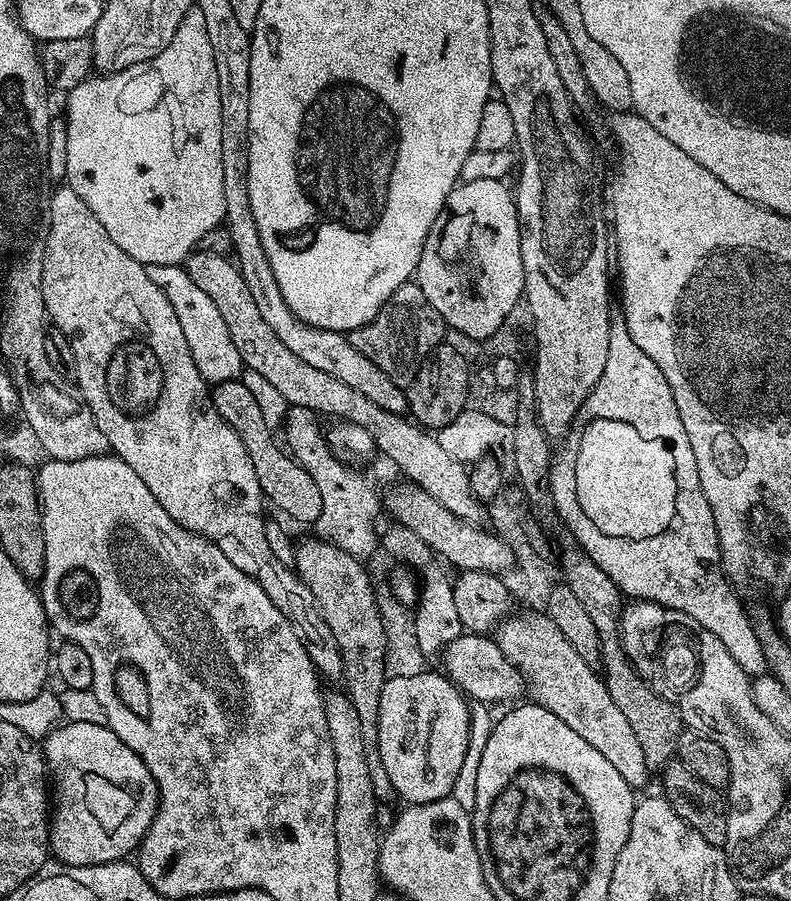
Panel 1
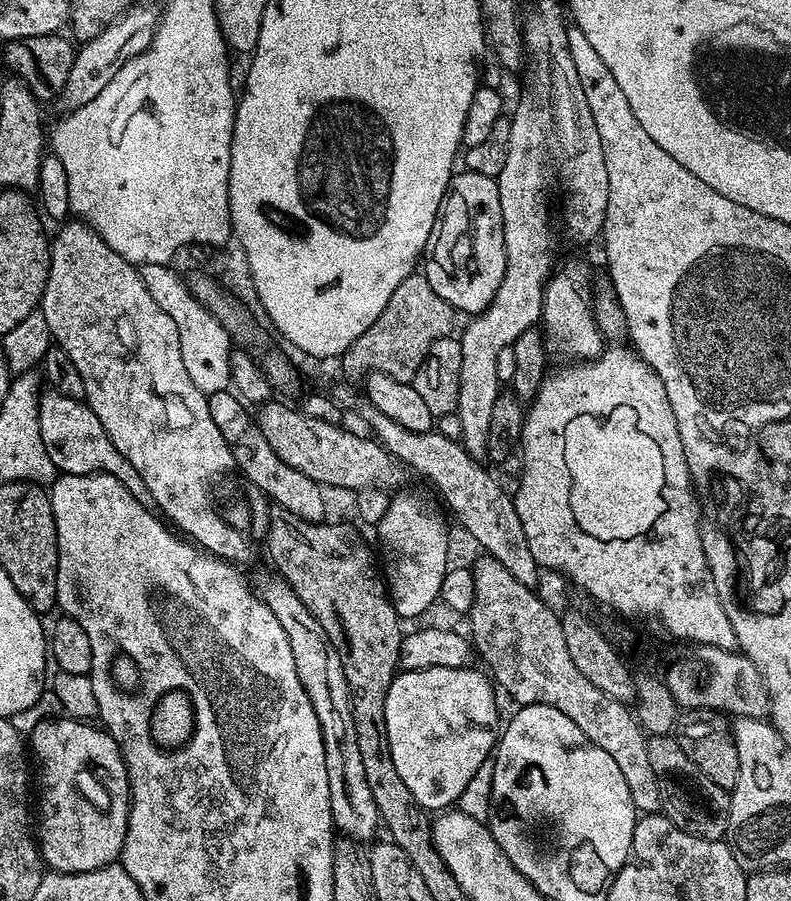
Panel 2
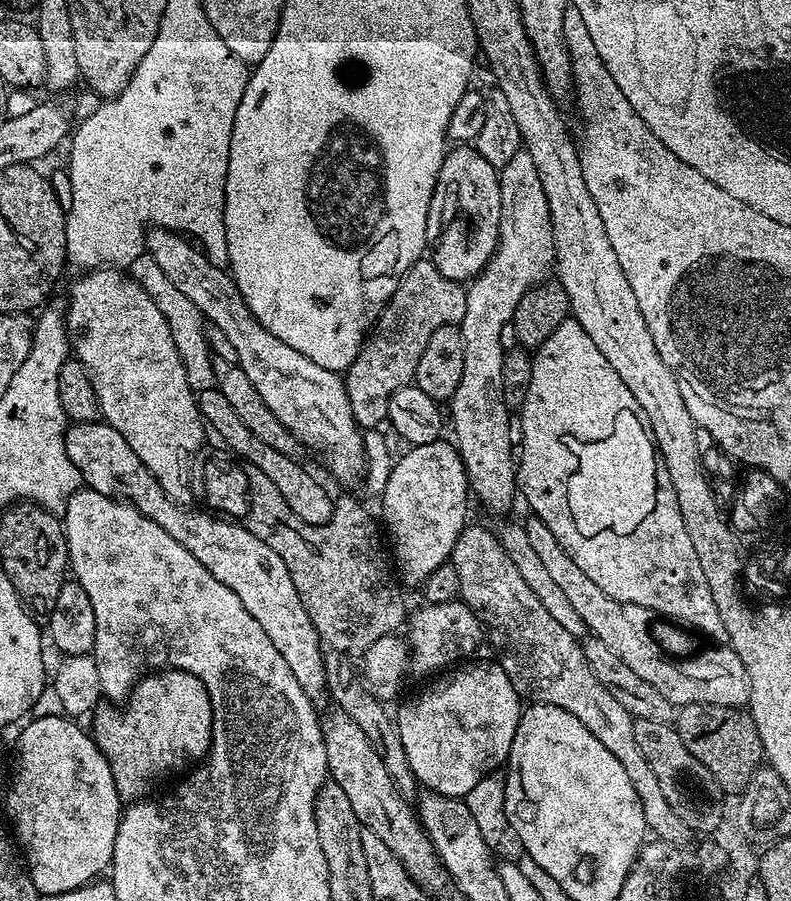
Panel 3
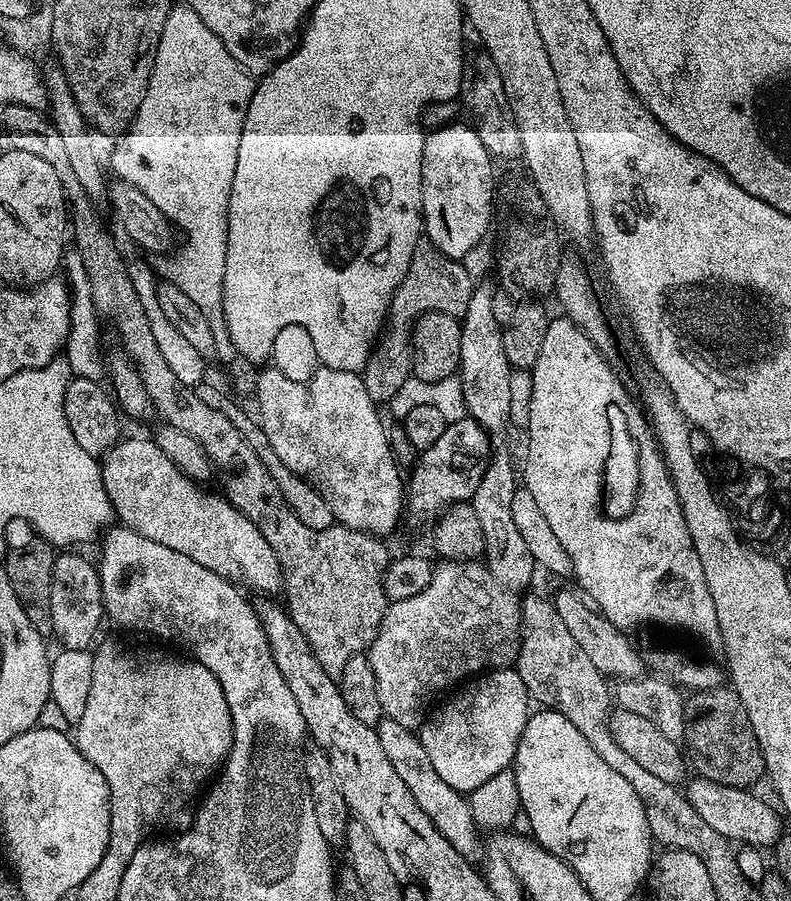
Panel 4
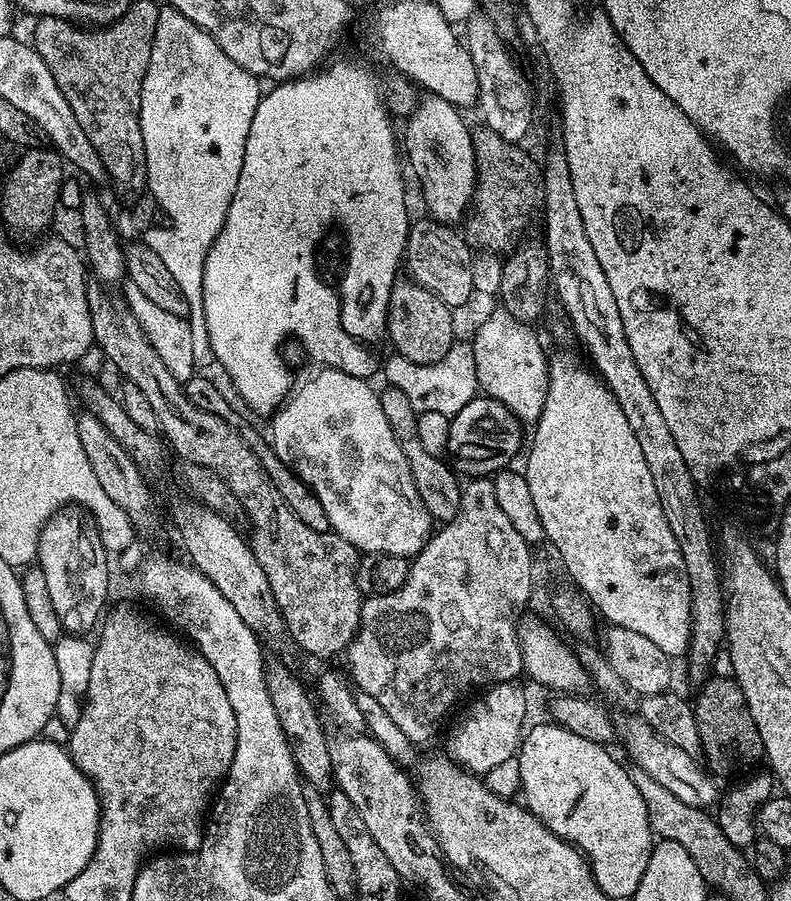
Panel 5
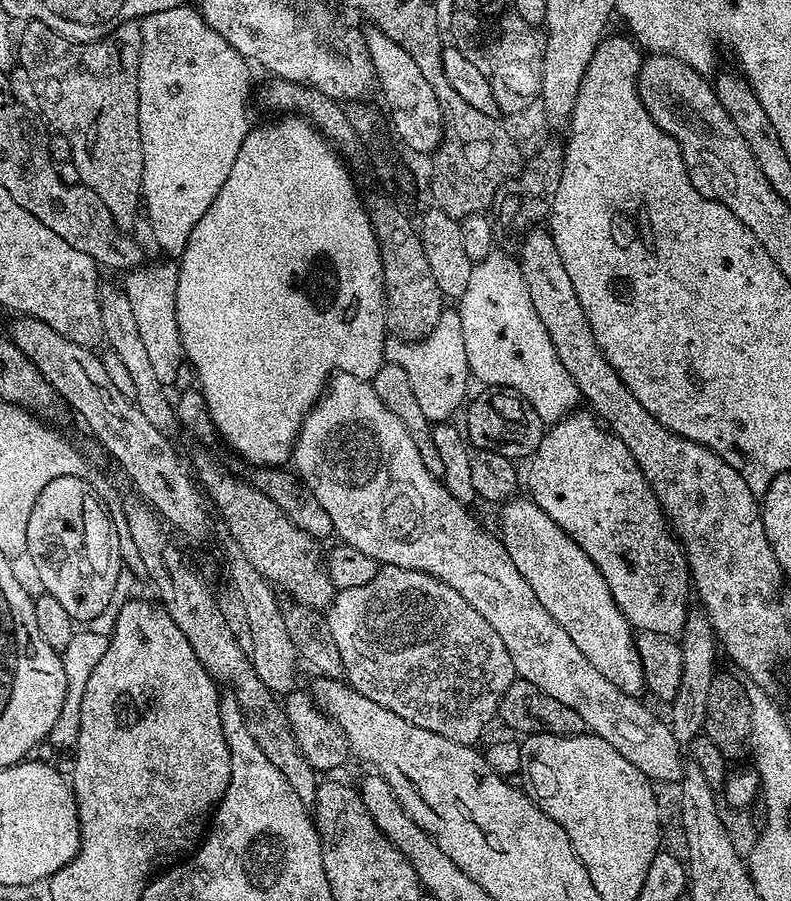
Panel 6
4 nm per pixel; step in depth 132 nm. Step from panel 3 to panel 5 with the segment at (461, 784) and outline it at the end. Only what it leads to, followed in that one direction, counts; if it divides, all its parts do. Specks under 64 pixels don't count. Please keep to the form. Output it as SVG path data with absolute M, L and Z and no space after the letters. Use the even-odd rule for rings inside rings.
M516 682L492 685L483 693L484 700L473 699L464 717L453 726L446 752L467 772L485 774L493 770L494 766L517 755L526 728L524 715L528 712L528 696L518 685Z

